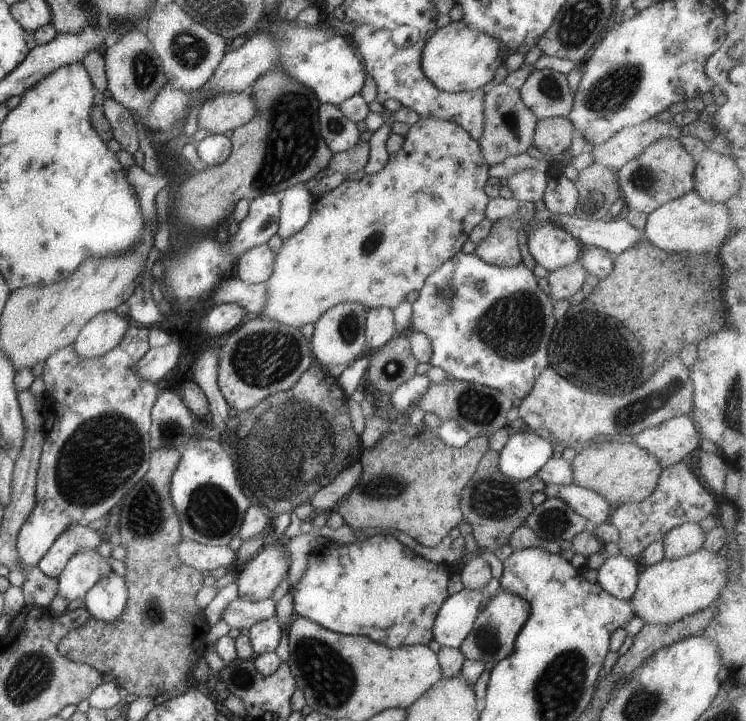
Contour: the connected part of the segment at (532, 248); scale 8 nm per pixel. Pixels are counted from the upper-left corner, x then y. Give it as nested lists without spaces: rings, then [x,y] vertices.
[[[539,222],[537,226],[529,228],[526,235],[529,254],[548,272],[567,266],[580,256],[582,246],[577,238],[573,238],[569,232],[555,224]]]

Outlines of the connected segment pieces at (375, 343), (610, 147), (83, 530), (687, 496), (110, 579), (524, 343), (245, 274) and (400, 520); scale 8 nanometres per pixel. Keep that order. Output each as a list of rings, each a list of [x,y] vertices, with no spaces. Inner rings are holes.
[[[375,307],[368,309],[364,324],[366,351],[374,351],[396,333],[393,313],[390,308]]]
[[[651,117],[639,124],[624,126],[605,142],[587,149],[593,156],[593,163],[603,164],[616,172],[652,142],[660,138],[679,140],[681,135],[680,128],[672,121],[661,122]]]
[[[73,522],[51,543],[36,566],[47,576],[56,579],[72,554],[85,545],[99,546],[104,540],[101,530]]]
[[[683,460],[664,468],[659,474],[653,492],[639,502],[625,502],[613,509],[608,521],[619,530],[619,555],[639,561],[642,550],[652,542],[661,541],[664,534],[681,524],[697,524],[709,514],[715,514],[715,497],[697,481],[695,472]]]
[[[111,571],[84,594],[83,606],[91,618],[101,622],[115,622],[127,604],[127,588],[121,576]]]
[[[459,251],[425,278],[418,297],[412,303],[408,330],[423,332],[429,338],[432,350],[429,366],[441,368],[447,377],[493,388],[511,398],[525,398],[537,376],[549,364],[547,343],[556,321],[554,300],[537,287],[537,279],[522,262],[511,268],[491,266],[479,260],[474,252],[464,254]],[[444,285],[453,290],[449,302],[437,296],[437,290]]]
[[[267,243],[253,246],[245,250],[237,264],[233,266],[233,274],[247,284],[257,284],[267,280],[273,270],[273,252]]]
[[[426,427],[417,434],[408,436],[387,431],[372,447],[362,449],[358,460],[361,476],[347,493],[347,498],[341,499],[334,510],[350,529],[379,528],[381,532],[399,530],[421,546],[435,546],[451,528],[461,522],[461,489],[469,482],[479,459],[489,449],[488,442],[488,437],[479,435],[470,437],[465,446],[455,448],[443,444],[443,440],[437,436],[437,427]]]

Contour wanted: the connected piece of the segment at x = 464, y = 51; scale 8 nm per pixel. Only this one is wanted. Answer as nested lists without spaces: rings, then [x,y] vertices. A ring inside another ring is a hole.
[[[461,20],[435,29],[421,48],[421,72],[437,90],[461,92],[482,89],[506,57],[505,48],[491,36],[467,28]]]

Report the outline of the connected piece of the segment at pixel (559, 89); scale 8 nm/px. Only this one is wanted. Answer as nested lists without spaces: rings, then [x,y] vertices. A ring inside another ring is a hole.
[[[533,69],[525,82],[518,88],[523,104],[531,109],[538,119],[565,117],[571,110],[573,93],[569,89],[566,76],[553,69]]]

